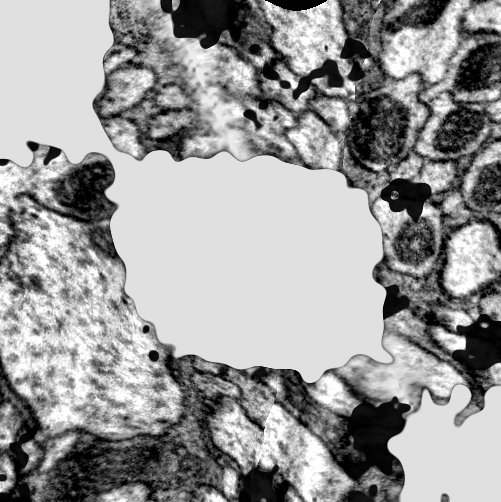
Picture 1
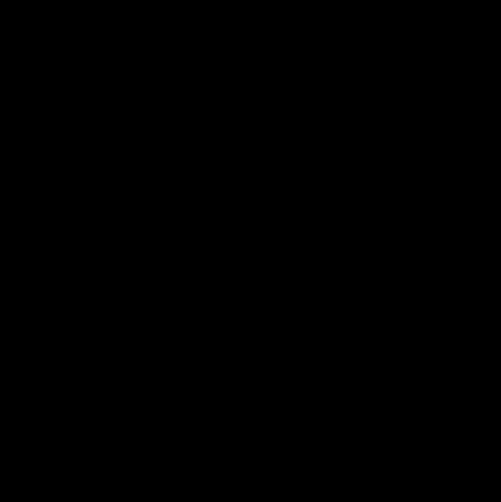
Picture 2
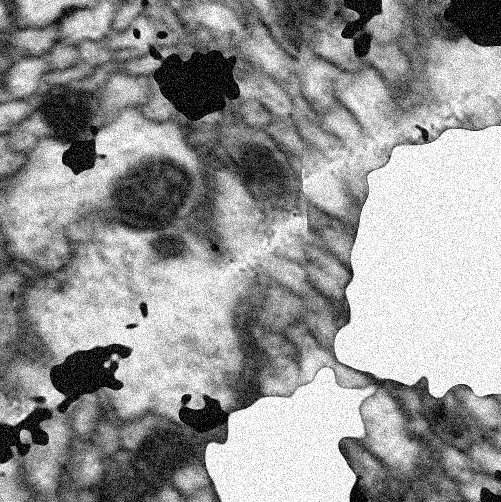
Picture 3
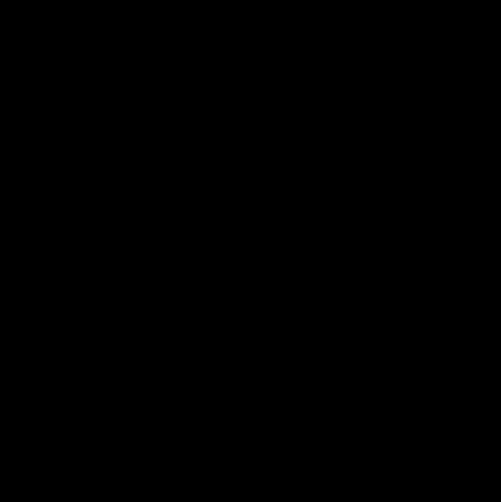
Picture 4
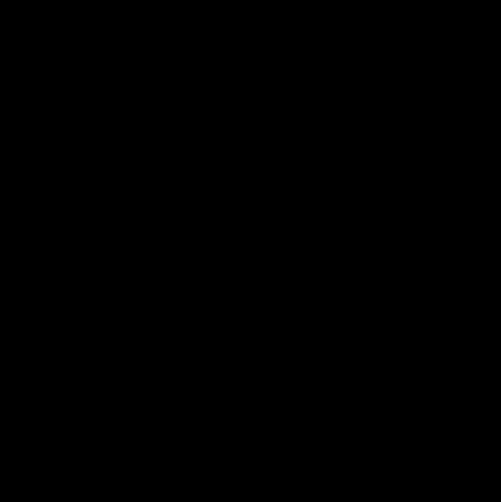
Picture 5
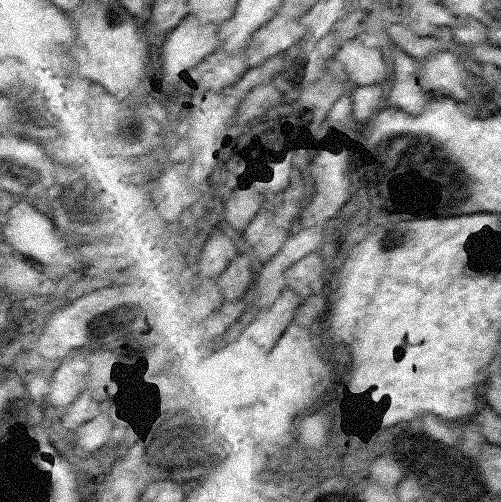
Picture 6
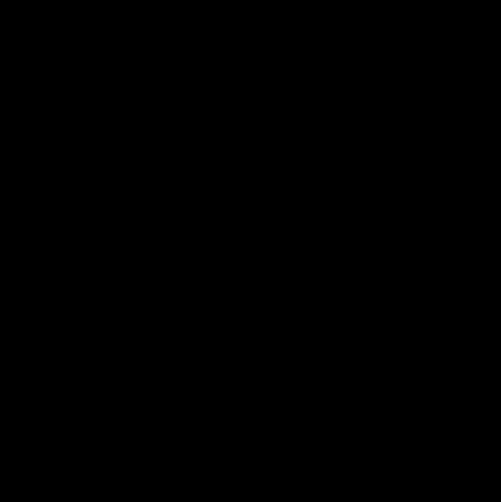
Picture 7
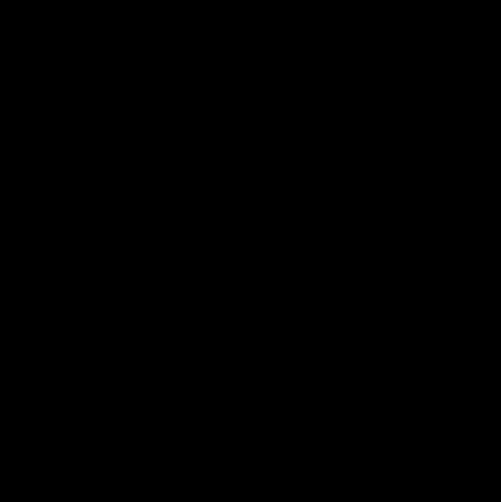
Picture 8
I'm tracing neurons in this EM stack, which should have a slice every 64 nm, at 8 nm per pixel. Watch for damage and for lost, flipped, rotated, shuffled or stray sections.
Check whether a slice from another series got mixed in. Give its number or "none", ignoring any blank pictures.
none

